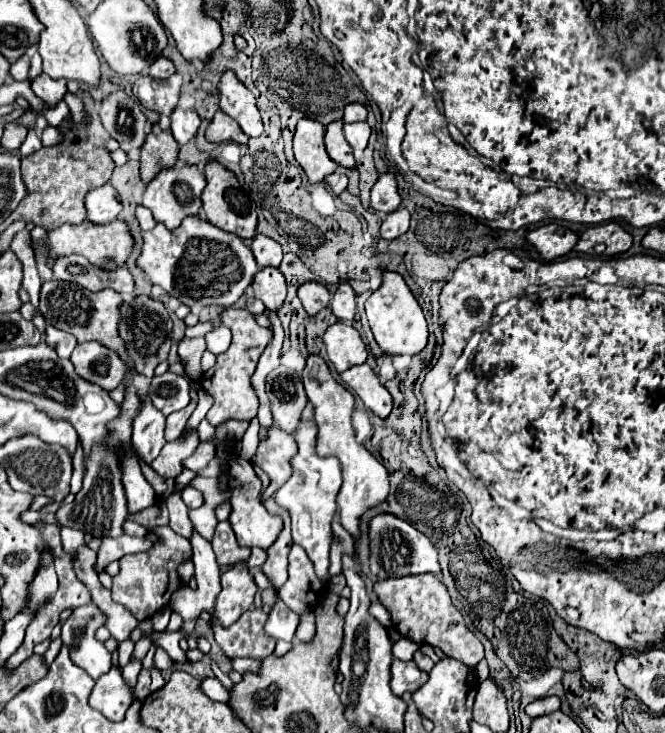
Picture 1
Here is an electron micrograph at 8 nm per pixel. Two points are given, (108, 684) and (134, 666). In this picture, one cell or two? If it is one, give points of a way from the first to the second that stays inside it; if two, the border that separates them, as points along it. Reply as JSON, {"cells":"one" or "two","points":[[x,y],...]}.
{"cells":"two","points":[[121,669],[121,675],[123,676],[124,682],[127,684],[127,687],[130,689],[133,701]]}

